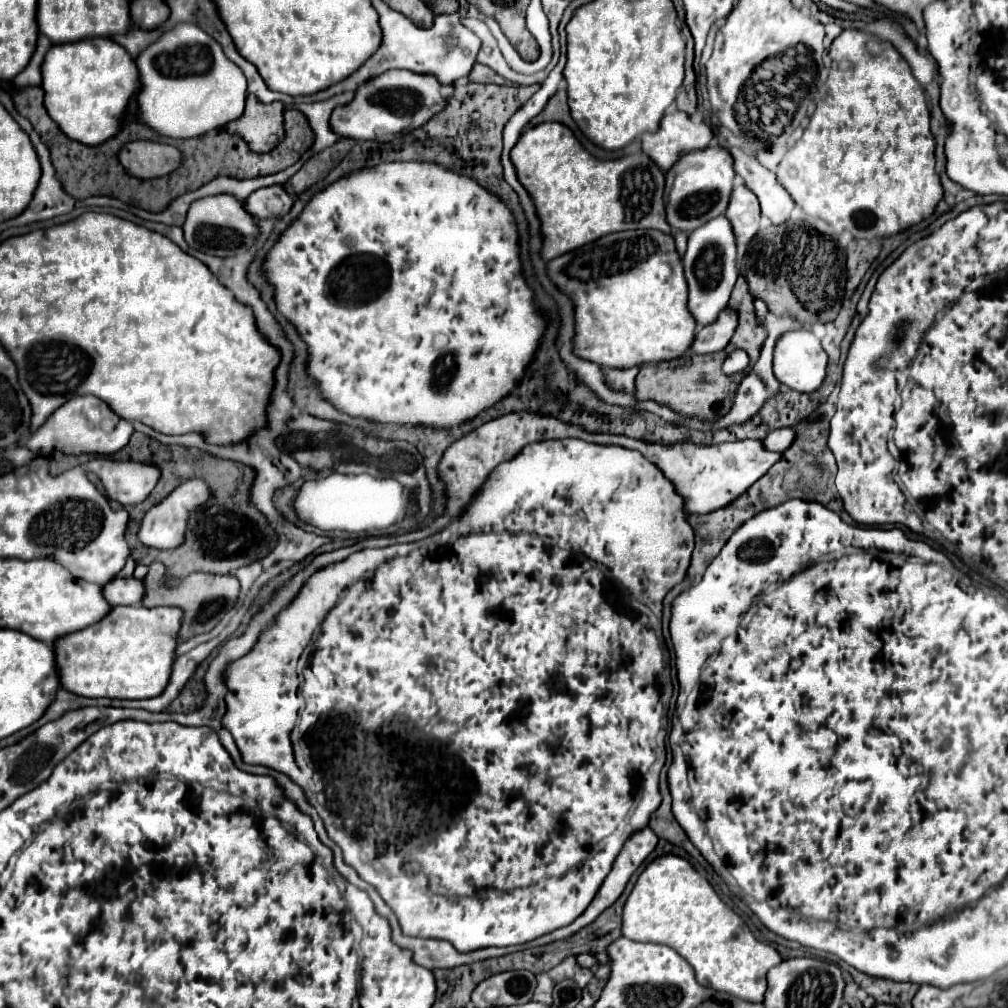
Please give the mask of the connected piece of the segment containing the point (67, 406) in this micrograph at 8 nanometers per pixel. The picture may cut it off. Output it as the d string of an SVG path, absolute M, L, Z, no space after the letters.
M84 395L74 397L66 401L60 409L56 409L32 435L32 439L26 441L26 447L32 449L36 455L50 455L54 451L64 455L112 455L128 443L132 431L132 423L112 413L110 407L98 397Z

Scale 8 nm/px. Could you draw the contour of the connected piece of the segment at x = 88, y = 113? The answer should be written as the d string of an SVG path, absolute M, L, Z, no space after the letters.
M82 41L82 45L52 45L42 63L44 107L58 127L84 145L98 145L122 127L128 99L140 89L134 59L116 41Z

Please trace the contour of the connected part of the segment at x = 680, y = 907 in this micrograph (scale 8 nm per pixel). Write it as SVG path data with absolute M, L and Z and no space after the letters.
M672 853L654 859L640 873L624 905L622 919L626 939L672 947L694 967L700 985L750 1003L764 1001L766 973L782 961L774 947L760 943L752 935L742 917L716 895L690 861Z

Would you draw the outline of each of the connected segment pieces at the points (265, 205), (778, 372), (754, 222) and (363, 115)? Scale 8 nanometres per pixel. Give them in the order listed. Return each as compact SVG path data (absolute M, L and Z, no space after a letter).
M272 185L272 187L264 187L264 189L254 191L244 201L244 207L254 219L260 221L260 219L272 219L272 217L286 215L292 207L292 199L284 191L282 185Z
M794 329L786 331L774 347L774 375L780 383L786 387L800 391L800 393L812 393L816 391L826 375L826 361L828 355L820 345L820 339L810 329Z
M742 181L734 185L726 215L732 221L736 241L738 241L738 251L742 255L746 251L746 245L752 241L752 237L758 233L758 227L760 227L758 199Z
M390 69L390 73L382 73L382 77L374 77L358 87L350 103L336 107L330 117L330 127L340 137L372 139L382 143L390 141L398 133L408 133L424 125L434 113L438 113L446 105L440 87L442 85L432 75Z

